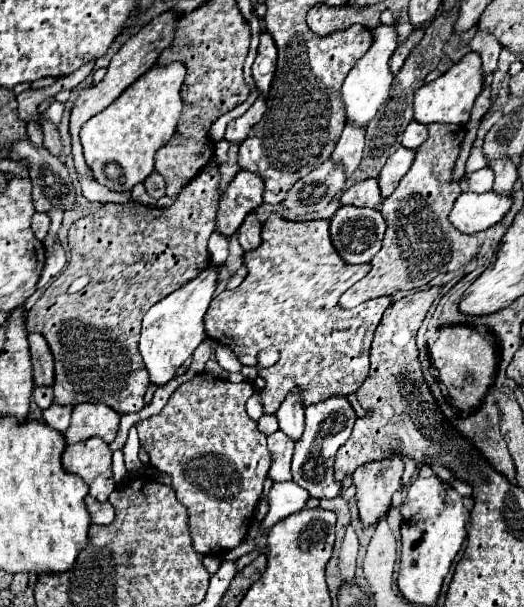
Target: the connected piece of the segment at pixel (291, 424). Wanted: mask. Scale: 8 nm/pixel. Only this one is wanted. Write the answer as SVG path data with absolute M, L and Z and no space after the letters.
M292 391L288 399L280 405L280 411L276 413L280 431L284 431L292 441L298 441L304 431L304 405L300 403L300 395Z

